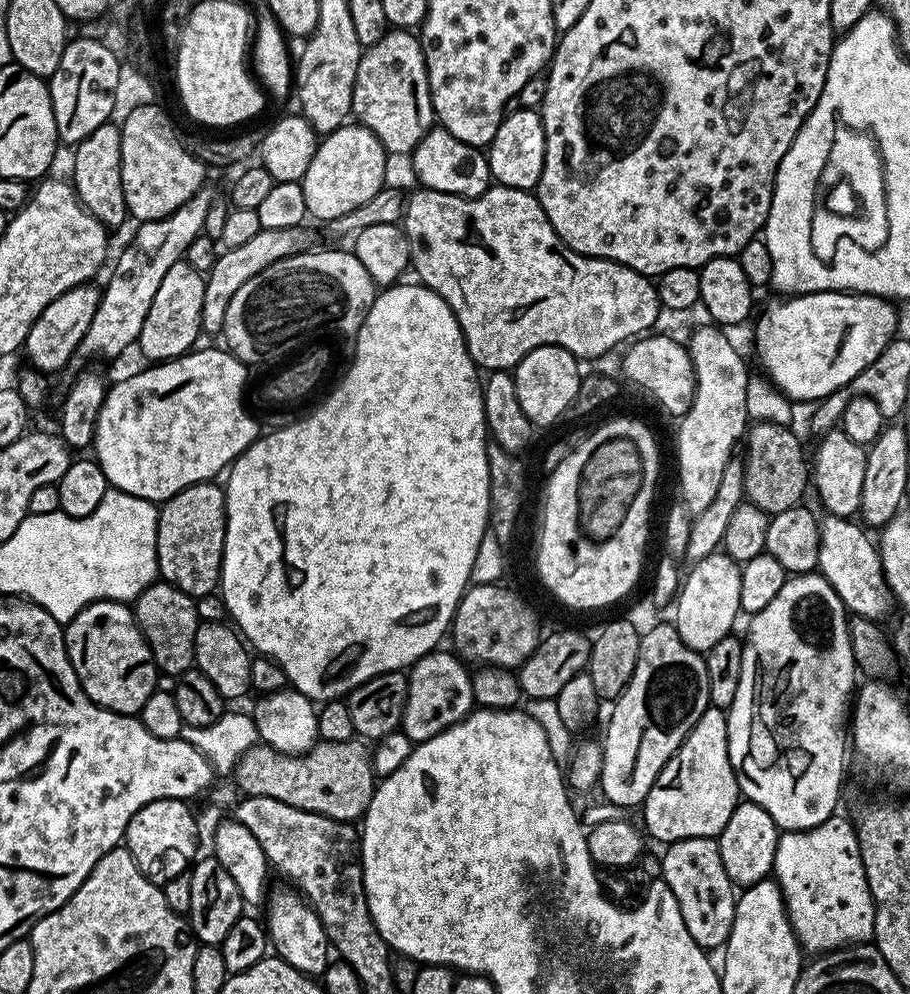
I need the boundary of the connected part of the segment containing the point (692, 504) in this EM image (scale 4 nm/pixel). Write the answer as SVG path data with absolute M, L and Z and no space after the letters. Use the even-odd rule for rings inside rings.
M713 324L698 327L686 342L693 362L696 386L688 412L676 426L680 502L691 515L703 512L718 494L726 462L733 459L736 443L749 425L746 390L751 380L748 366L721 327Z

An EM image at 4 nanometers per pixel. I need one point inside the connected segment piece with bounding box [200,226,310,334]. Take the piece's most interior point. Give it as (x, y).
(233, 267)

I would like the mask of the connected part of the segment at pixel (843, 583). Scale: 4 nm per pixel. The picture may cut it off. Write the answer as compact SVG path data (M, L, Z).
M824 514L819 517L819 521L820 545L816 563L819 575L824 576L826 582L830 582L834 594L838 594L845 609L853 617L873 622L882 621L881 619L888 612L888 603L891 605L894 597L884 581L880 553L873 537L871 540L867 536L869 533L852 518Z

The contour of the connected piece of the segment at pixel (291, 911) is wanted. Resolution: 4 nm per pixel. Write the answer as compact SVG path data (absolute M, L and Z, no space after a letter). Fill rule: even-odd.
M291 887L288 888L282 889L281 892L274 893L275 891L273 891L266 900L266 909L268 908L266 931L271 947L274 949L275 955L285 960L290 966L294 966L294 970L313 978L323 977L330 963L328 935L322 922L306 903L303 895Z

